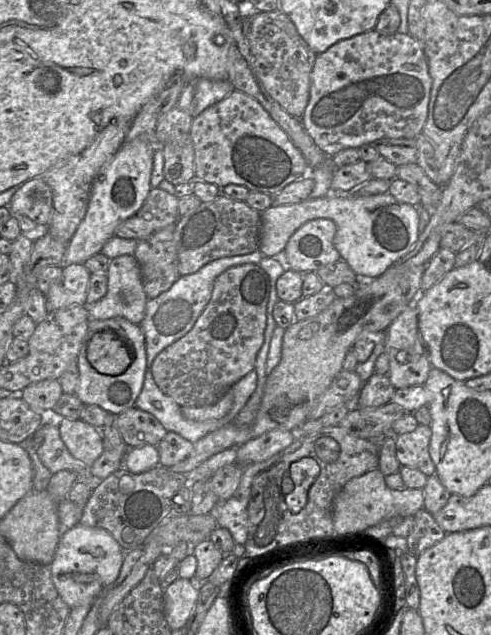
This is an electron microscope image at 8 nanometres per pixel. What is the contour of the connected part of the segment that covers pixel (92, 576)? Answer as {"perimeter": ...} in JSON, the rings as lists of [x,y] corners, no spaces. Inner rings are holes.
{"perimeter":[[[80,523],[63,534],[49,565],[52,582],[62,600],[73,608],[92,602],[114,585],[124,559],[124,551],[113,536],[102,528]]]}

